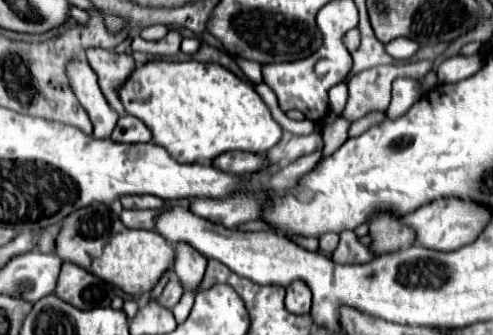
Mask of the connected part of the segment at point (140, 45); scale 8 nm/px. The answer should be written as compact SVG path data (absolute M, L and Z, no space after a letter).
M172 29L164 39L160 41L146 41L142 39L140 35L136 35L132 39L132 49L134 51L142 51L142 53L150 53L150 55L174 55L180 47L180 41L182 41L182 35L180 31Z

